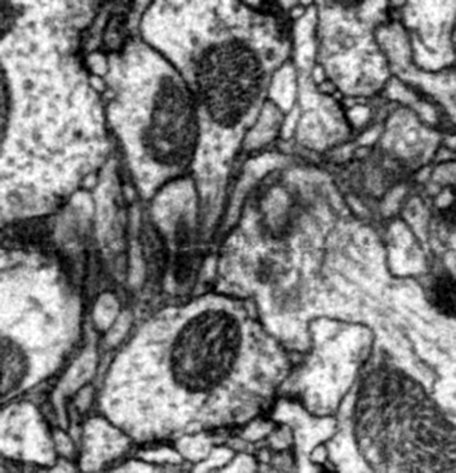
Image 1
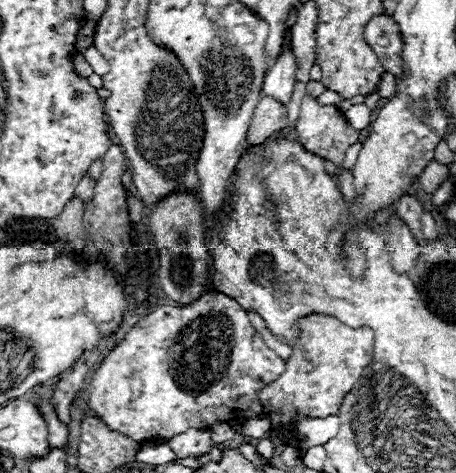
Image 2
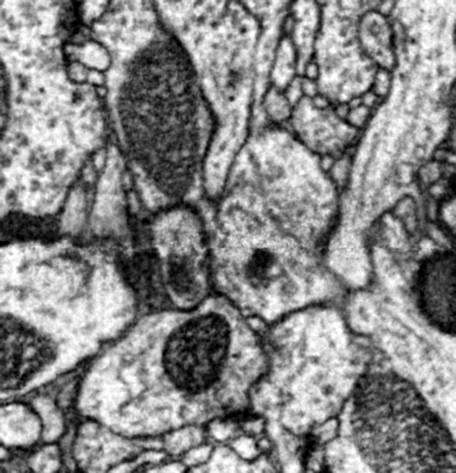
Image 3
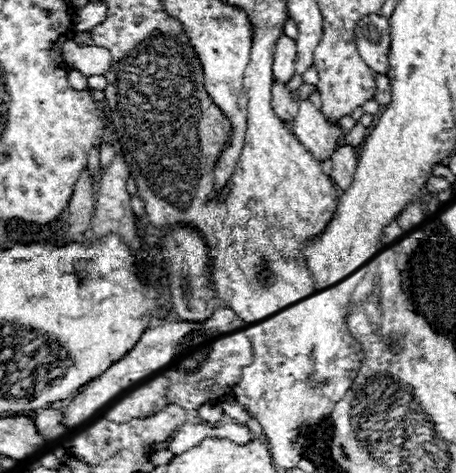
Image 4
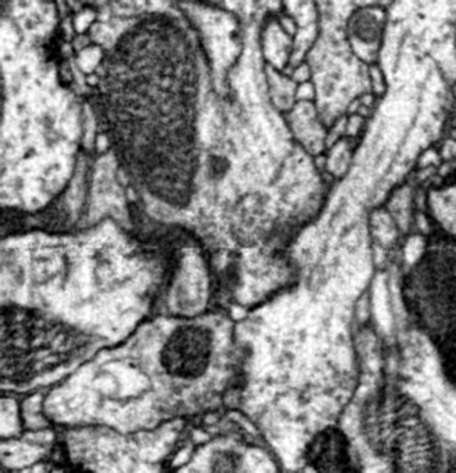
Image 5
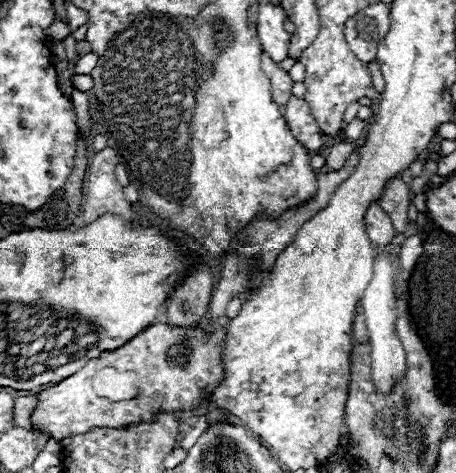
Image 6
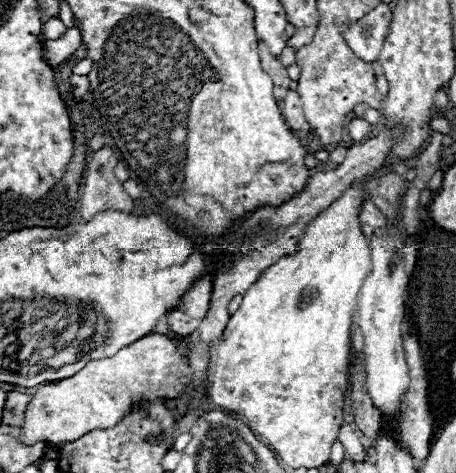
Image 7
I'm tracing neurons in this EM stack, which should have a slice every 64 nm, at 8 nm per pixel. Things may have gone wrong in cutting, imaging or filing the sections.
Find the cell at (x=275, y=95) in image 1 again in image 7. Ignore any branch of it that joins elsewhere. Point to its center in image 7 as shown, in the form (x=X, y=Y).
(x=269, y=18)

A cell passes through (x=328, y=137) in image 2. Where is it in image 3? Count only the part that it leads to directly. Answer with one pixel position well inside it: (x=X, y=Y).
(x=321, y=130)

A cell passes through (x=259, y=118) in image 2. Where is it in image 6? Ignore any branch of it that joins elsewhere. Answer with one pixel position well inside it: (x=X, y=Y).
(x=281, y=83)

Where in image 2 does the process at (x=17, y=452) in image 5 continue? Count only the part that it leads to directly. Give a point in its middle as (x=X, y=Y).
(x=52, y=469)

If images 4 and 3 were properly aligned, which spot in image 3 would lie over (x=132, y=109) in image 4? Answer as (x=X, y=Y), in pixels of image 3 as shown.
(x=128, y=103)

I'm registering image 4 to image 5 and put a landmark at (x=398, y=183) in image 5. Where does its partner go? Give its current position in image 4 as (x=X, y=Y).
(x=406, y=195)

